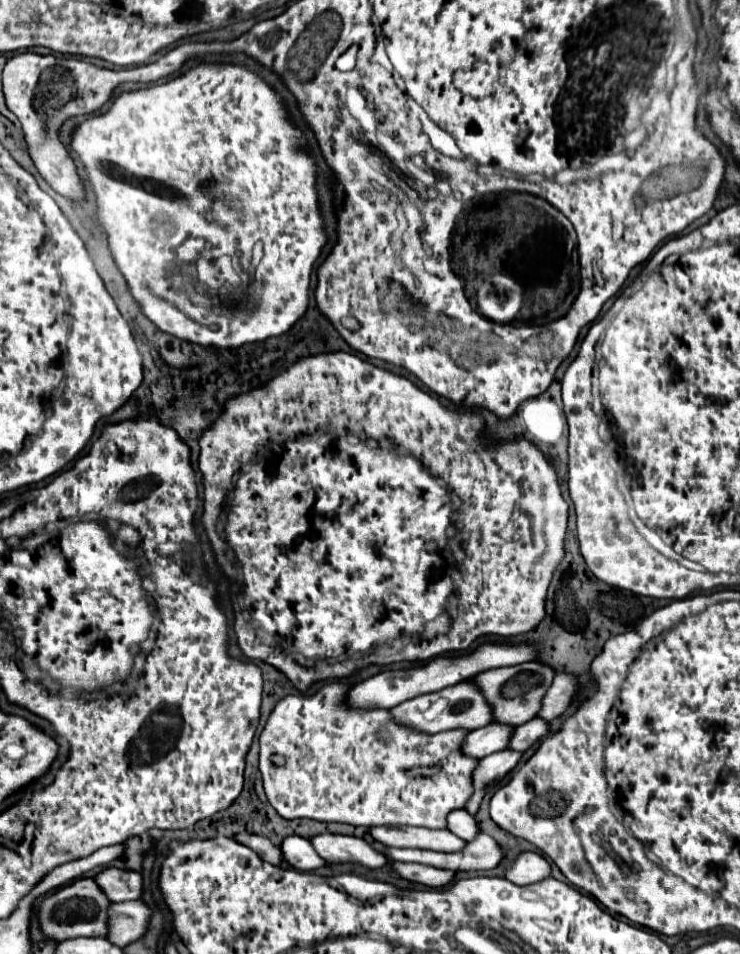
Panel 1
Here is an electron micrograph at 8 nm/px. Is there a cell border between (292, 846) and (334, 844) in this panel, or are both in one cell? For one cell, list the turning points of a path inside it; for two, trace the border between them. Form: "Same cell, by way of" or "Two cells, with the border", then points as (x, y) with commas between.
Two cells, with the border (309, 838), (310, 843), (312, 843), (314, 849), (316, 849), (316, 853), (318, 853), (318, 855), (320, 855), (322, 859), (325, 859), (327, 863)

